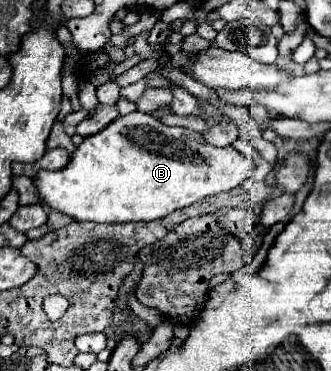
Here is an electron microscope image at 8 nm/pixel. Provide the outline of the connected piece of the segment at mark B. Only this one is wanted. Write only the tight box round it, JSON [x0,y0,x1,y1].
[33,112,253,222]

